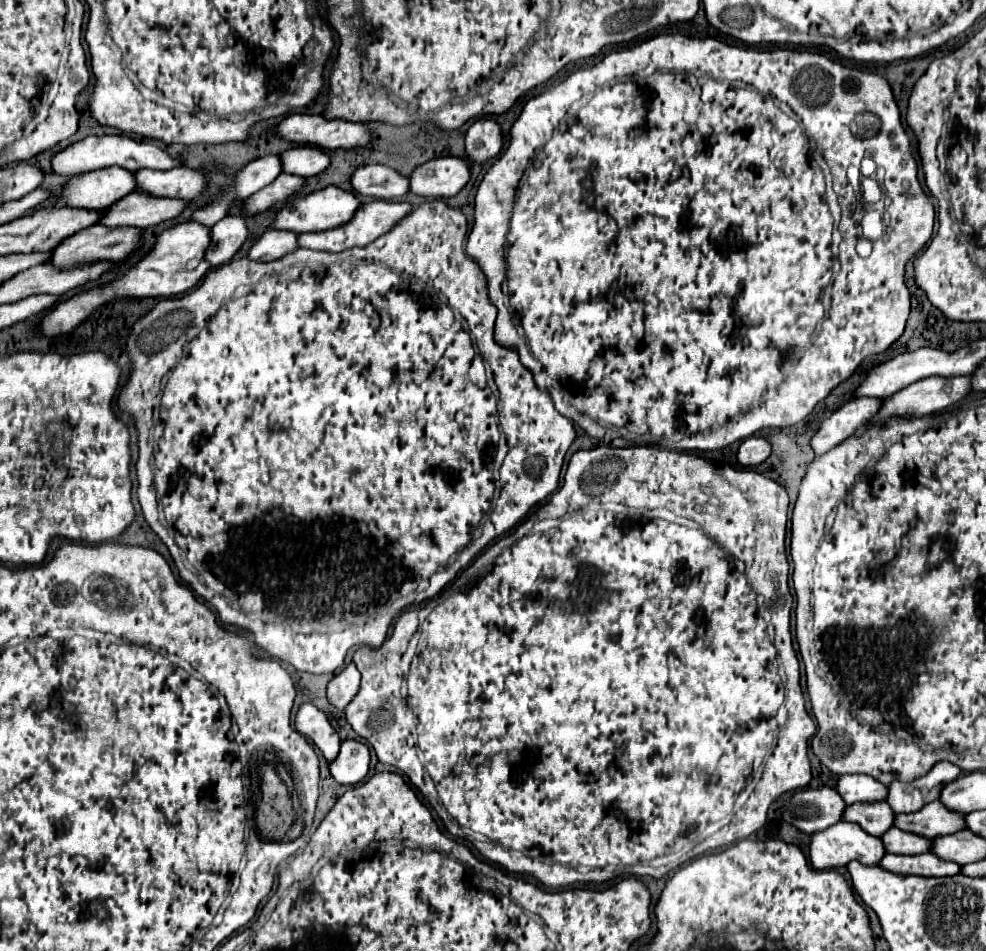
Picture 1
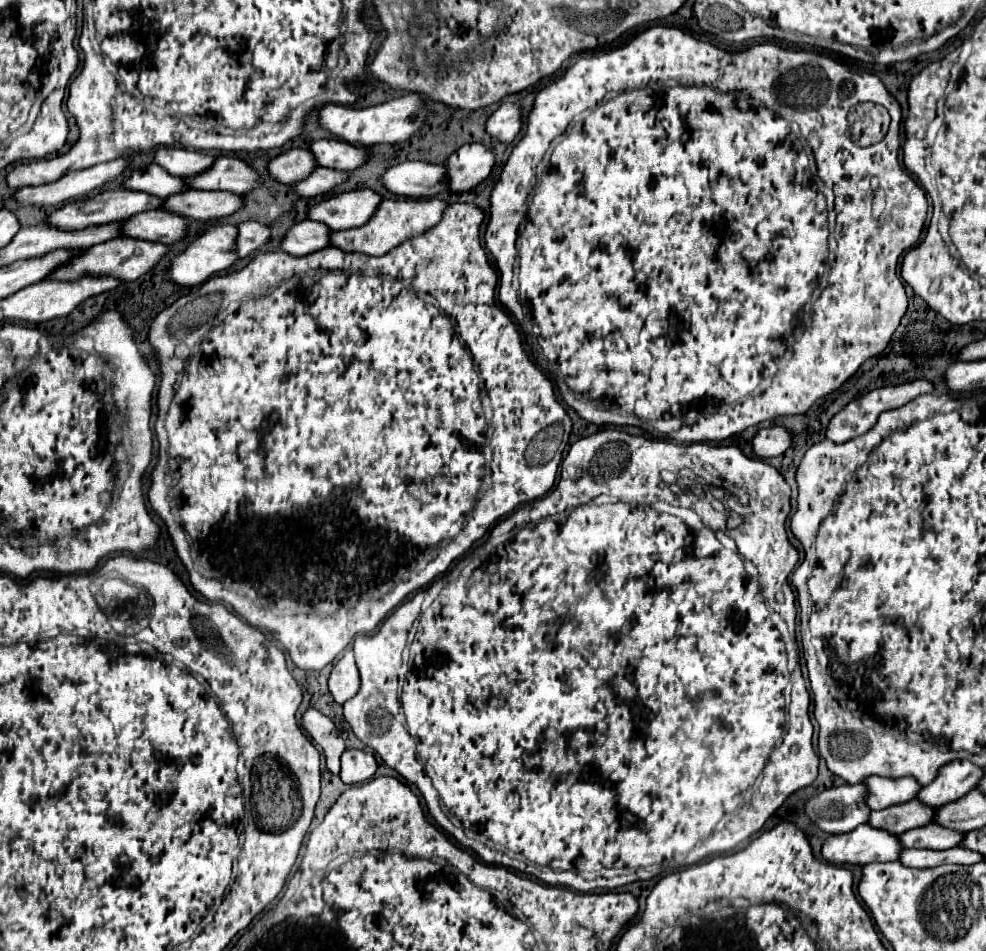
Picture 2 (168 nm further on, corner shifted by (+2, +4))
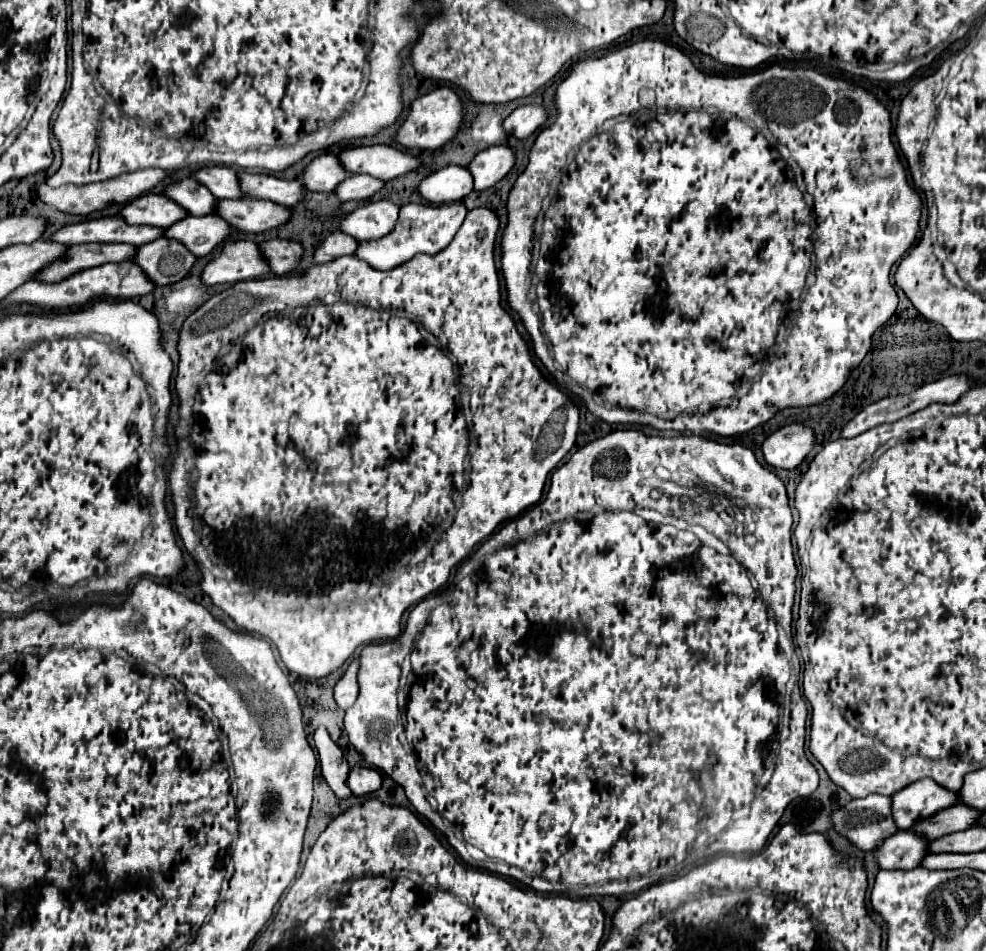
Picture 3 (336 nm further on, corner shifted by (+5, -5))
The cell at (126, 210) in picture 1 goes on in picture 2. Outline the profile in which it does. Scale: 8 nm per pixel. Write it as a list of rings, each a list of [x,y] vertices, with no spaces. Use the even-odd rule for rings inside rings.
[[[186,190],[170,194],[162,200],[162,210],[174,212],[188,220],[214,220],[236,212],[242,206],[242,198],[232,192],[214,190]]]

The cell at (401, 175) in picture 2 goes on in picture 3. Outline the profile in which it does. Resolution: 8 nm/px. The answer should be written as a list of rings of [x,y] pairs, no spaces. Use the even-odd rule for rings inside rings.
[[[449,165],[419,183],[419,193],[435,205],[461,201],[473,191],[473,177],[467,167]]]

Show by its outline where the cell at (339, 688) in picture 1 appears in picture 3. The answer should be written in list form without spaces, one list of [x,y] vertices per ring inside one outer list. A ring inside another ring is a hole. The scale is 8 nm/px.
[[[353,659],[345,675],[335,685],[335,701],[341,709],[349,709],[357,701],[357,693],[359,693],[357,671],[359,671],[359,661]]]

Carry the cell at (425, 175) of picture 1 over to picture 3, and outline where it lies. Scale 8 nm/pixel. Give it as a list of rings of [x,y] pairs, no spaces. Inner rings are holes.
[[[495,145],[481,151],[469,165],[469,171],[475,179],[475,189],[481,191],[493,187],[511,171],[513,165],[515,165],[515,151],[509,145]]]

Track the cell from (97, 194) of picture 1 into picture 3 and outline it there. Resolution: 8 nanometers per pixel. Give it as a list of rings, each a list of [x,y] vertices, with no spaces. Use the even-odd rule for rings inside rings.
[[[183,179],[169,185],[165,195],[183,205],[191,215],[211,215],[217,209],[217,197],[195,179]]]

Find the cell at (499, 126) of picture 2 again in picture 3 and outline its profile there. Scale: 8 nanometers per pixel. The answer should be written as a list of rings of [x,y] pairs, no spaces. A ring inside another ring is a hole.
[[[523,105],[517,107],[503,123],[505,131],[515,135],[517,139],[525,139],[545,125],[549,119],[549,111],[543,105]]]

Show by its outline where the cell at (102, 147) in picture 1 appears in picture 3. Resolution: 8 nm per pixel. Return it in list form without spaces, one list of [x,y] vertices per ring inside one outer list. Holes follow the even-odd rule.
[[[203,167],[193,177],[215,191],[215,197],[219,199],[245,199],[245,193],[239,187],[237,171],[231,167]]]

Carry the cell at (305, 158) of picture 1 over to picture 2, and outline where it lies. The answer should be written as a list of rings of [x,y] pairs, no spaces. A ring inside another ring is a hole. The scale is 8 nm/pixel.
[[[334,138],[316,140],[310,144],[310,152],[316,158],[318,166],[334,168],[334,170],[354,170],[366,160],[366,150],[358,146],[348,146]]]

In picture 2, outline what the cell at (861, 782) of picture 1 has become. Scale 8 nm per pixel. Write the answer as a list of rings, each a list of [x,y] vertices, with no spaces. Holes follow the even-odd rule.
[[[868,776],[862,784],[868,790],[866,804],[868,804],[870,810],[884,810],[888,806],[908,802],[920,790],[920,784],[916,784],[916,780],[908,778],[908,776],[906,778],[898,778],[898,780]]]

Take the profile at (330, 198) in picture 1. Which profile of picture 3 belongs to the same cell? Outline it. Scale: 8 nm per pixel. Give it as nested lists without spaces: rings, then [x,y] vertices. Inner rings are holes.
[[[377,201],[377,203],[361,205],[343,219],[341,231],[349,233],[357,241],[381,239],[393,231],[399,217],[399,209],[401,207],[391,201]]]

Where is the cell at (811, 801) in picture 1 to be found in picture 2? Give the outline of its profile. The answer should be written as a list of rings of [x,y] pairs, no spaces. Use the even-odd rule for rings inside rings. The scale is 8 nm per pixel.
[[[842,784],[842,786],[834,786],[828,788],[816,796],[812,796],[806,804],[804,804],[804,814],[808,816],[810,822],[814,822],[820,830],[824,830],[826,834],[838,834],[838,832],[850,832],[852,828],[856,828],[858,824],[866,824],[868,816],[870,816],[870,808],[864,804],[864,796],[866,796],[866,788],[862,788],[862,784]]]

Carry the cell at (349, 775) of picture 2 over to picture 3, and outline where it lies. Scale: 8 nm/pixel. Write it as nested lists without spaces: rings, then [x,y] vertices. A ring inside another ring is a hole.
[[[355,767],[349,773],[347,785],[357,797],[371,795],[381,787],[381,773],[377,769],[369,769],[369,767]]]

